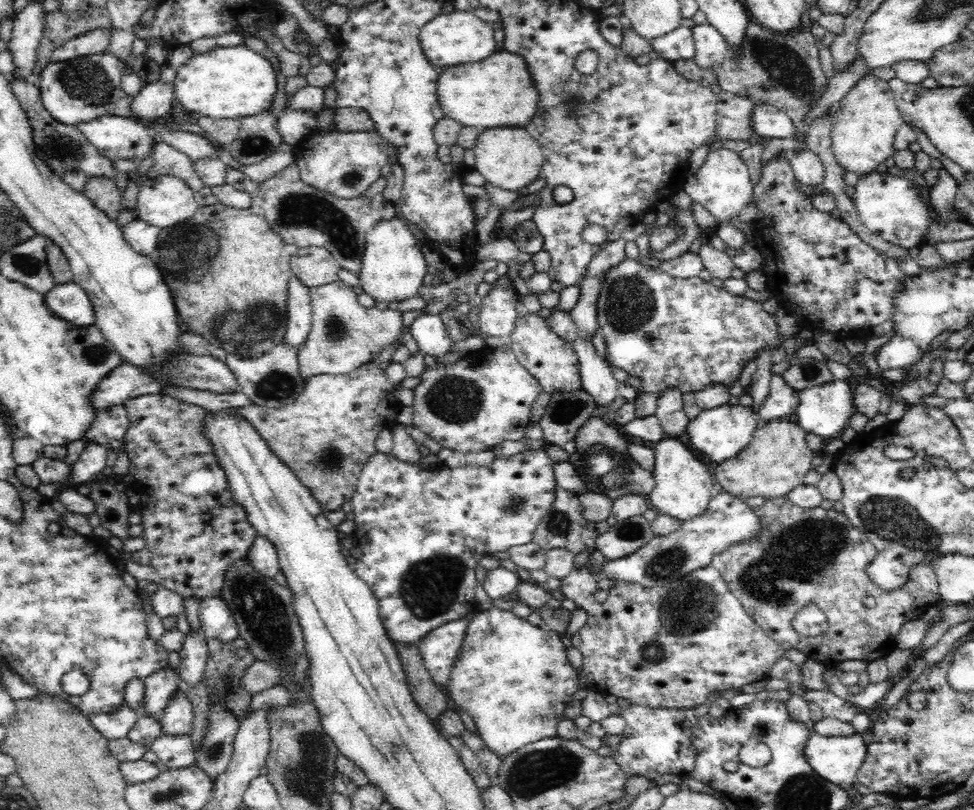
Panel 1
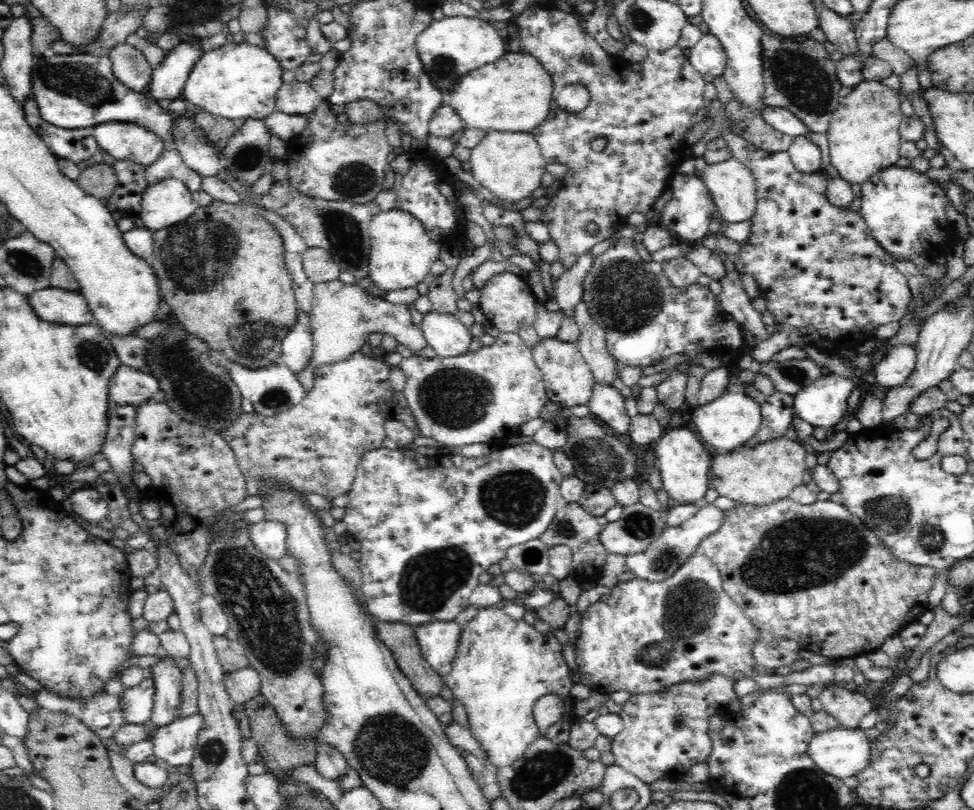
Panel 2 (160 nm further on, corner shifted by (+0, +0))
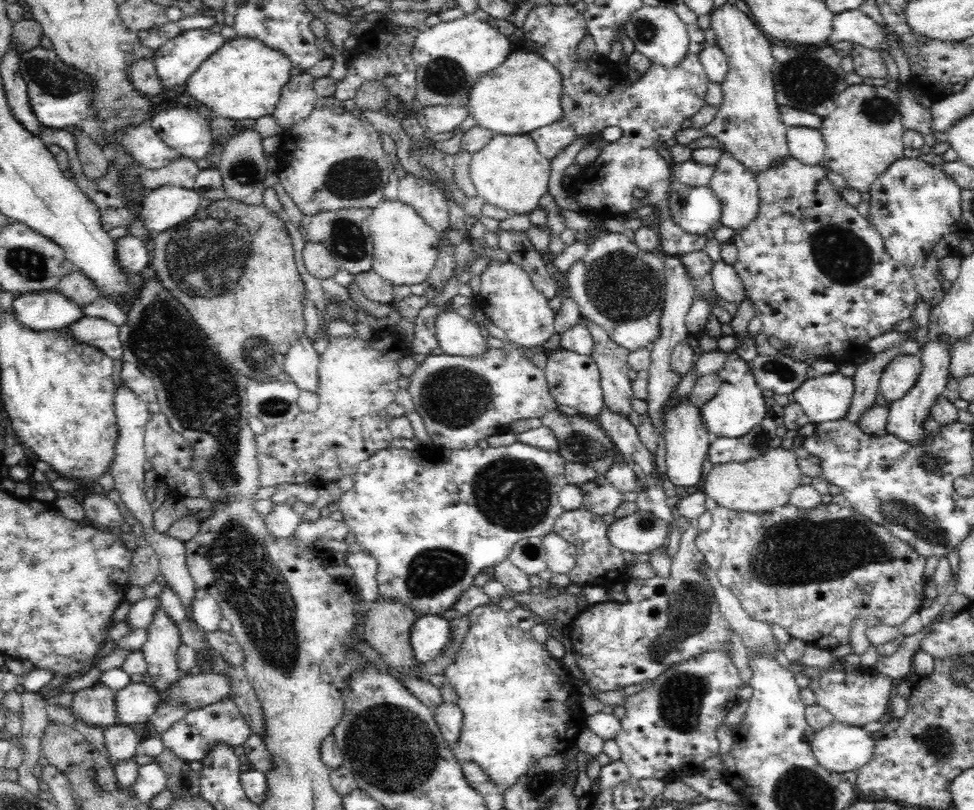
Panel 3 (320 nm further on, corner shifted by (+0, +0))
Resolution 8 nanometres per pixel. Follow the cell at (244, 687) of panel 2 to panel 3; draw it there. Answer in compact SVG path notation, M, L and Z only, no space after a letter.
M212 671L182 674L168 690L161 702L181 702L192 709L199 709L229 697L230 679L225 674Z

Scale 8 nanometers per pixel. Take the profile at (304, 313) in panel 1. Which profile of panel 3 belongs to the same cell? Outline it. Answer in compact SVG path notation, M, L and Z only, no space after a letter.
M306 332L299 340L287 351L284 367L279 368L284 370L286 374L294 379L294 383L300 391L308 391L318 393L319 390L319 356L318 352L313 348L312 338L306 337Z

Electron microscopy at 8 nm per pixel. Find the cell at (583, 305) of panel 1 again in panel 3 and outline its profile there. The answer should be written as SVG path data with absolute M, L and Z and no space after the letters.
M582 317L581 322L585 323L594 338L595 346L590 358L596 362L601 372L604 403L609 410L628 418L633 399L632 384L628 377L628 358L631 352L613 342L608 332L592 323L592 320Z

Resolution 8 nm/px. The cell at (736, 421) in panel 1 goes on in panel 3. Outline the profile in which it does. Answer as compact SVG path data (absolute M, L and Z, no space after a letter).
M736 353L729 354L724 367L718 372L718 377L722 384L714 398L702 406L702 419L711 438L726 437L736 440L762 422L768 410L766 398L747 362Z

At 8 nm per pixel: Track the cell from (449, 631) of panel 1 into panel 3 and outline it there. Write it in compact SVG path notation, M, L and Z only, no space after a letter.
M423 615L410 627L411 652L420 663L434 660L449 643L449 620L439 615Z

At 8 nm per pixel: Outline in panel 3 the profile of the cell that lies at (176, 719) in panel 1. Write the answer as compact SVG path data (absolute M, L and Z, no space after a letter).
M158 606L150 626L147 639L141 646L146 659L147 670L152 677L152 688L163 697L165 690L182 675L177 665L177 652L181 641L179 627L164 610Z

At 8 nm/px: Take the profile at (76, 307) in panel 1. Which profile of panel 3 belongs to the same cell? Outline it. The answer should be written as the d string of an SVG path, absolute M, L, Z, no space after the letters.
M56 289L33 291L32 293L21 294L12 303L12 310L18 323L36 332L63 330L76 324L78 319L84 318L84 305L76 304L72 299L64 296Z

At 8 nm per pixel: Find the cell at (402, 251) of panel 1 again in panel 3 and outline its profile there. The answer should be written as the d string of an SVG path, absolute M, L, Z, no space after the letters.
M383 200L371 210L368 220L373 238L371 269L392 285L425 284L437 259L438 233L426 224L414 207L399 200Z

